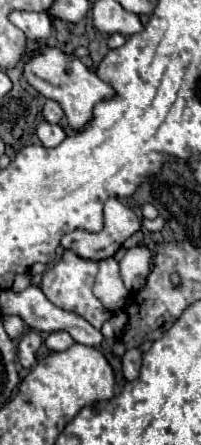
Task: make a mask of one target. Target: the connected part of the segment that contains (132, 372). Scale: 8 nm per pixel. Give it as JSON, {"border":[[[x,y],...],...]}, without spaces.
{"border":[[[138,347],[128,349],[122,357],[122,373],[128,381],[134,381],[138,377],[138,369],[142,367],[142,351]]]}

